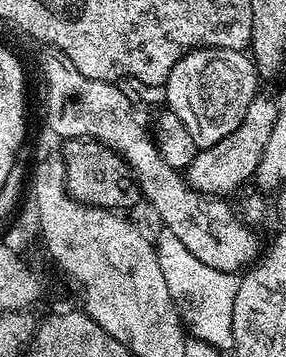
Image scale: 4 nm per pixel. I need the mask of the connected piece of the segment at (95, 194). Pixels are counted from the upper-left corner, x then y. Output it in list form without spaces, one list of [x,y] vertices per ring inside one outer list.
[[[76,137],[62,142],[63,180],[67,193],[83,205],[95,205],[99,209],[131,211],[141,201],[139,184],[131,168],[120,153],[114,153],[107,145],[92,137]]]

